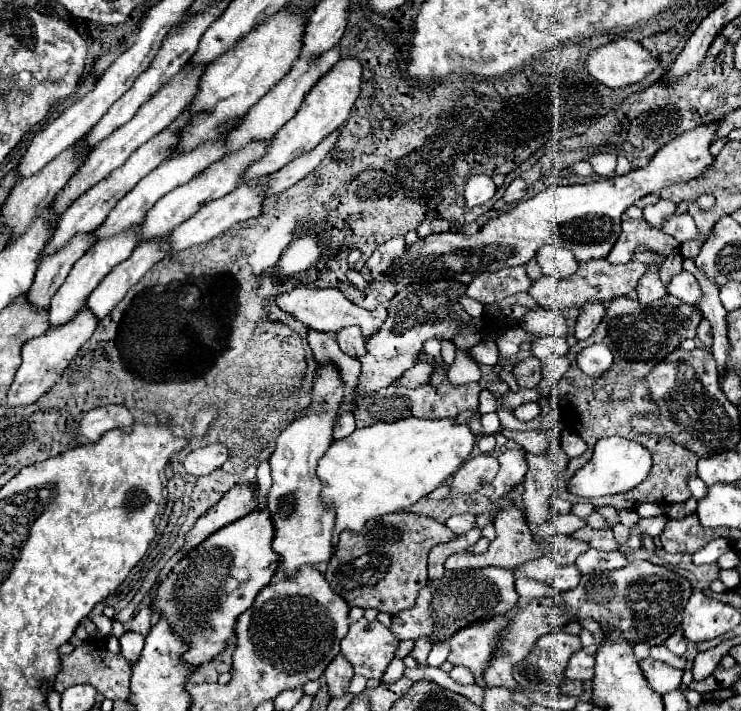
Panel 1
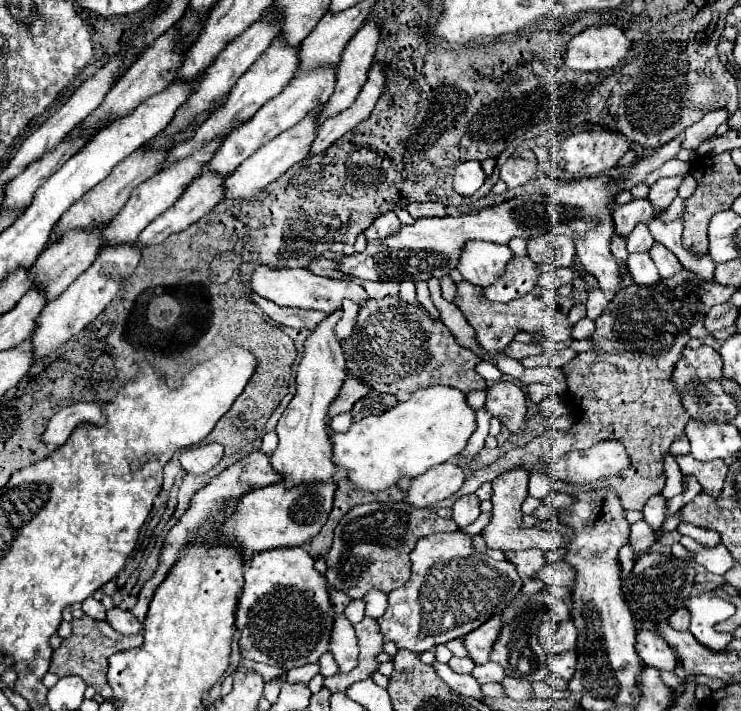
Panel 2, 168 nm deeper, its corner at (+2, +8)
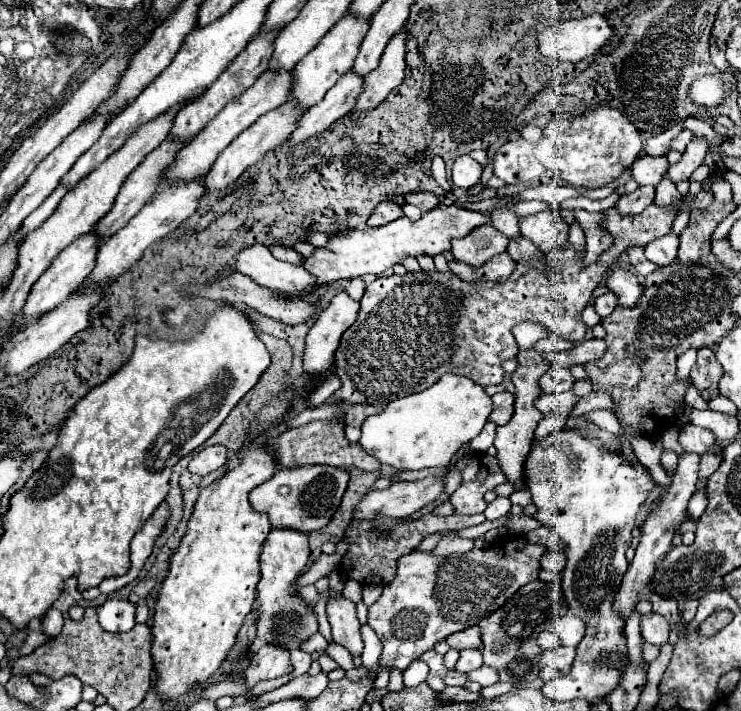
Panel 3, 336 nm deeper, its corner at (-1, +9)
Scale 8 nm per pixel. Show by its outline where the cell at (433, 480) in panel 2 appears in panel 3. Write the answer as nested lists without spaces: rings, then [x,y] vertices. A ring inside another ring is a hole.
[[[426,477],[422,481],[400,481],[392,483],[384,491],[370,491],[364,495],[360,505],[354,509],[352,519],[370,521],[370,517],[394,517],[404,519],[424,505],[432,503],[442,495],[442,479]]]

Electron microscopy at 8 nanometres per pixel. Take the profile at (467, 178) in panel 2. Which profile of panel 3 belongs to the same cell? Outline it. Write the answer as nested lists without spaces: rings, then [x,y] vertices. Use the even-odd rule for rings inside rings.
[[[462,155],[454,161],[452,181],[456,187],[470,189],[472,185],[476,185],[480,181],[480,175],[482,175],[482,165],[476,163],[470,155]]]

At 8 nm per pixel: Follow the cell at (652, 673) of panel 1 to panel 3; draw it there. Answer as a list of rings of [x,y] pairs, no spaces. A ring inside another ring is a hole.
[[[650,611],[650,613],[644,613],[644,615],[642,615],[640,629],[642,629],[642,637],[644,637],[644,641],[648,641],[648,643],[660,647],[662,643],[668,641],[670,623],[668,623],[662,615]]]

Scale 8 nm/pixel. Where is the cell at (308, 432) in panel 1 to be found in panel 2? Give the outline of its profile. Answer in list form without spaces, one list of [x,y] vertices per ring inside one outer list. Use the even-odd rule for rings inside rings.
[[[341,310],[327,316],[315,332],[305,340],[305,354],[297,368],[297,394],[285,408],[283,416],[277,422],[279,446],[271,454],[271,466],[281,474],[281,482],[287,488],[311,482],[333,482],[335,466],[331,464],[331,440],[329,440],[329,406],[339,394],[345,380],[345,356],[341,344],[333,334]]]

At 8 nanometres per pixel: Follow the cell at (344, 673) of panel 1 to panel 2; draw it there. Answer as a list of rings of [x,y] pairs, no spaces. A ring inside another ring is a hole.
[[[343,616],[335,618],[329,652],[333,654],[339,666],[339,672],[351,672],[357,666],[357,654],[359,654],[357,636],[355,636],[351,622]]]

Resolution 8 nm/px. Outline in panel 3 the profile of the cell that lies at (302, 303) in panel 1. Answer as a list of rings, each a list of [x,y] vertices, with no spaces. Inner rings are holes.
[[[262,243],[244,247],[236,255],[234,269],[252,277],[258,285],[278,293],[298,293],[314,287],[316,279],[304,267],[278,261]]]

